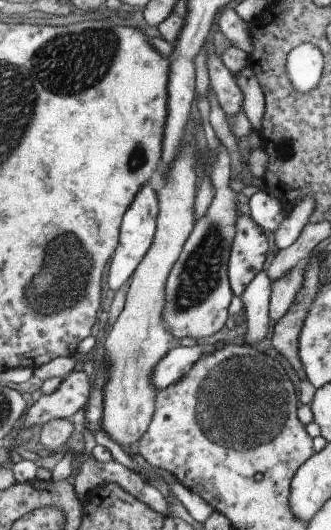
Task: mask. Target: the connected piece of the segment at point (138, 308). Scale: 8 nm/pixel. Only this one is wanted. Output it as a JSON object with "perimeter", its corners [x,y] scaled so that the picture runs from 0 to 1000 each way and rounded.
{"perimeter":[[[583,272],[565,277],[553,274],[517,311],[495,351],[474,364],[480,400],[459,462],[402,515],[375,581],[317,643],[314,683],[329,692],[329,713],[311,742],[305,809],[381,849],[447,809],[477,742],[456,723],[456,704],[465,691],[529,653],[492,608],[498,534],[595,417],[586,389],[598,360],[592,311],[604,294]]]}

